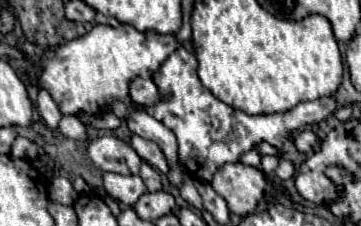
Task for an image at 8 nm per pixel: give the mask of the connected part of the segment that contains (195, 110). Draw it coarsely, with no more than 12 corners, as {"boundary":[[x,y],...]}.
{"boundary":[[180,46],[144,110],[178,140],[178,162],[210,182],[260,142],[282,146],[326,120],[334,98],[248,116],[206,90]]}

